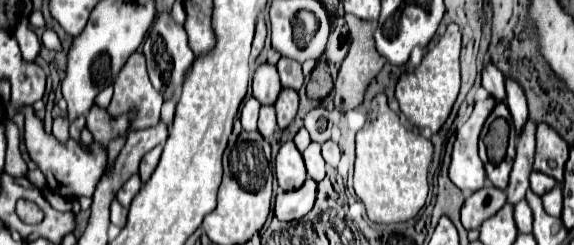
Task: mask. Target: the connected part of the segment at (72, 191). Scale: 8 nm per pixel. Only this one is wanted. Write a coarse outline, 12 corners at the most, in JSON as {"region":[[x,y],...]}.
{"region":[[32,106],[23,142],[47,188],[71,200],[93,196],[107,152],[93,140],[59,142]]}

